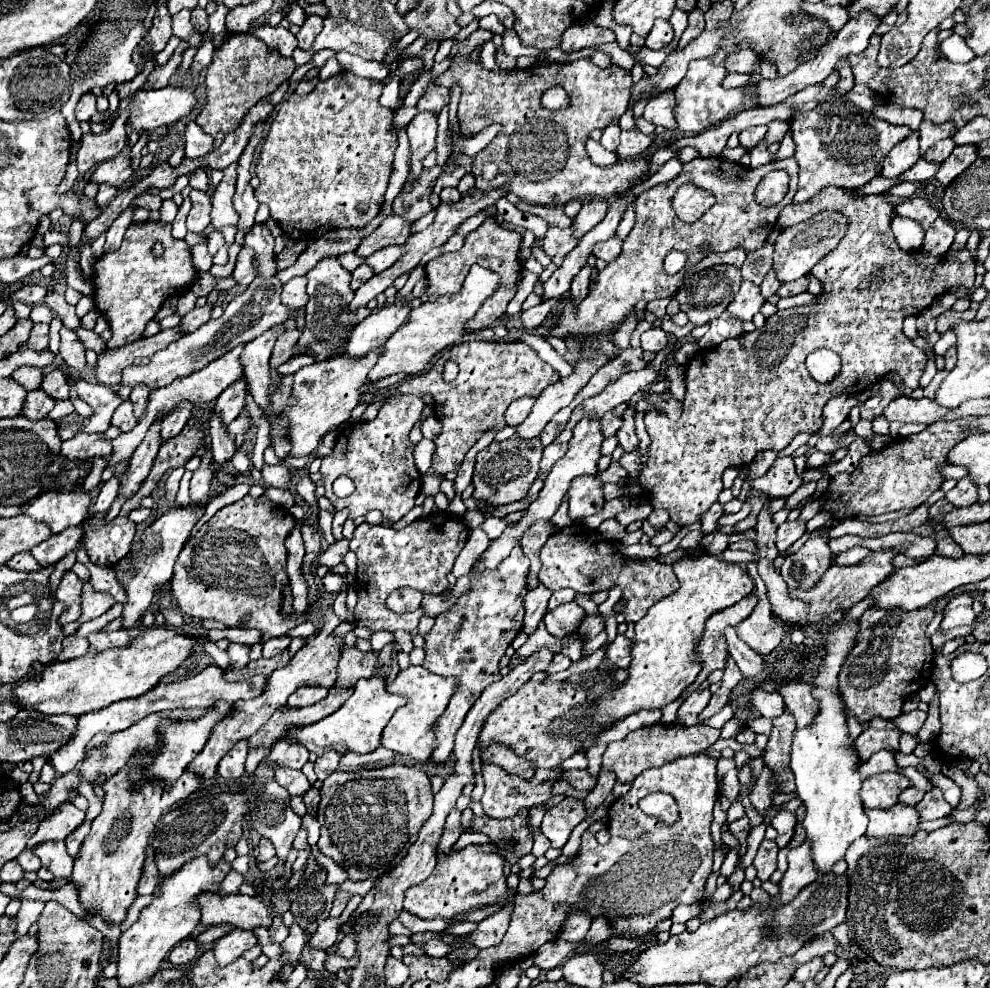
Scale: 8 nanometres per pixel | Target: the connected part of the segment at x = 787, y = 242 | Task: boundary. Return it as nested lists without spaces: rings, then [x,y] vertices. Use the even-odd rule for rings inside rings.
[[[823,210],[811,216],[809,222],[805,220],[781,230],[775,242],[775,262],[773,262],[773,268],[777,270],[777,278],[783,282],[793,282],[801,276],[807,276],[823,256],[827,256],[833,248],[837,248],[837,244],[847,232],[847,224],[849,218],[845,218],[845,214],[835,210]]]

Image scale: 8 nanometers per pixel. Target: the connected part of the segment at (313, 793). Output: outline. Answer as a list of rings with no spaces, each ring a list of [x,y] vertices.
[[[314,787],[310,789],[303,795],[303,800],[307,808],[307,812],[313,817],[317,815],[317,808],[320,801],[320,792]]]

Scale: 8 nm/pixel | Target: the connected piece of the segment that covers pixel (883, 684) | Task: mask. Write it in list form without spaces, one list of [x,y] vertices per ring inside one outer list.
[[[869,608],[859,618],[861,632],[857,634],[857,644],[849,652],[839,674],[839,688],[845,696],[845,706],[859,718],[859,722],[865,724],[875,716],[899,716],[903,702],[929,682],[935,652],[925,636],[925,628],[933,616],[933,608],[919,608],[913,612],[903,608]]]

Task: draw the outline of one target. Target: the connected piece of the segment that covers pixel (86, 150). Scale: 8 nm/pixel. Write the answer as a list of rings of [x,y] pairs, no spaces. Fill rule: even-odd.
[[[121,100],[119,116],[113,122],[111,130],[105,134],[85,134],[83,144],[77,152],[77,166],[79,172],[85,174],[99,162],[113,158],[123,152],[127,146],[127,120],[129,120],[129,100]]]

